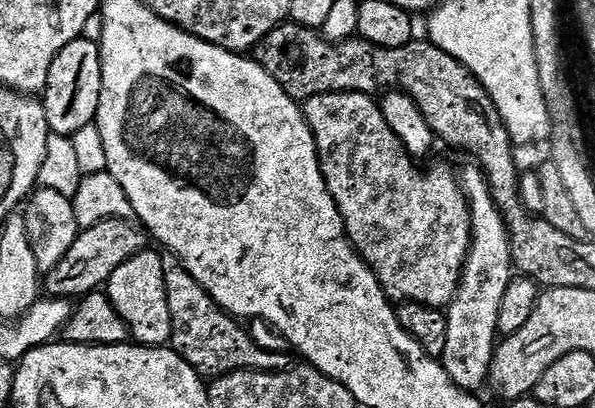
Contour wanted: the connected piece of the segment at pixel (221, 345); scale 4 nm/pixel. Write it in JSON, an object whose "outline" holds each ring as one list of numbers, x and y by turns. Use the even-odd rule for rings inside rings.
{"outline":[[172,254,162,255,163,274,165,275,166,302,170,307,171,314,171,347,178,352,202,378,216,378,229,376,232,372,252,370,254,372,280,372,290,367,291,361,281,352,268,352,260,348,243,329,238,321,230,316,224,308,219,307,217,302,195,282,195,278,181,265,181,261]]}

